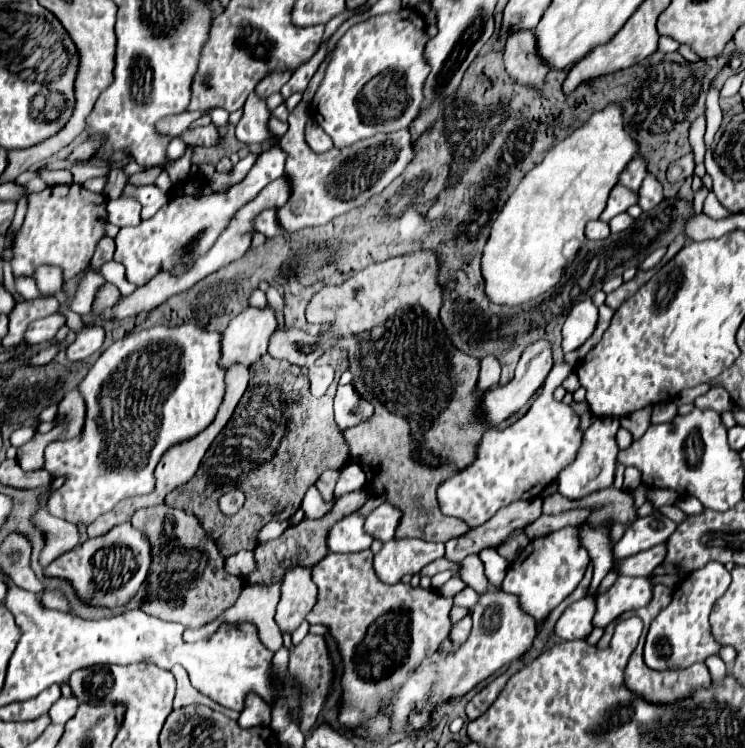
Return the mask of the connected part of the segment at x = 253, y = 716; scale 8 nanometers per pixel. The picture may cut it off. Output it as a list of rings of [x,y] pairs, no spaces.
[[[258,696],[246,698],[246,708],[242,710],[238,724],[242,728],[254,728],[254,726],[268,726],[270,724],[270,710]]]

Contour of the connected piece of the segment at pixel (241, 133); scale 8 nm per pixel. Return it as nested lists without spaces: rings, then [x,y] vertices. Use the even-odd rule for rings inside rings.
[[[252,92],[250,98],[246,98],[242,110],[244,114],[236,124],[236,138],[244,144],[262,144],[266,140],[272,140],[272,134],[266,128],[266,120],[270,116],[266,102]]]

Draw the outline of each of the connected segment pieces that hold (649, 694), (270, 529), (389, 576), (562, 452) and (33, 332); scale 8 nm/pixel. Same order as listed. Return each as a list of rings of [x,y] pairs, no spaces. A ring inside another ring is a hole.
[[[644,636],[626,666],[626,686],[646,700],[674,702],[676,698],[684,698],[686,694],[690,694],[694,688],[710,684],[710,672],[704,664],[664,672],[650,670],[642,658],[642,646]]]
[[[291,520],[272,521],[266,524],[258,533],[258,543],[261,544],[268,540],[279,537],[289,527],[295,526],[296,523]]]
[[[392,538],[374,554],[374,570],[384,584],[400,582],[406,574],[418,574],[426,564],[444,556],[442,542],[426,542],[412,538]]]
[[[567,363],[555,364],[542,394],[518,422],[506,430],[488,430],[484,434],[474,464],[460,470],[438,488],[439,507],[444,515],[463,518],[470,527],[481,525],[510,502],[538,498],[538,494],[558,478],[558,472],[574,462],[584,436],[580,416],[572,406],[556,402],[552,396],[571,370]]]
[[[52,314],[46,318],[38,318],[30,324],[30,330],[26,330],[26,344],[42,344],[54,340],[58,328],[64,324],[64,318],[60,314]]]

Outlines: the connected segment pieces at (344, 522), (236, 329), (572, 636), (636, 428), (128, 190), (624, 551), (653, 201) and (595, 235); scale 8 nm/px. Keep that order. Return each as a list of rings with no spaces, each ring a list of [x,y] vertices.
[[[354,512],[354,514],[342,518],[330,530],[330,536],[328,536],[330,552],[348,554],[348,552],[360,552],[360,550],[370,548],[374,538],[370,534],[366,534],[364,520],[366,520],[366,516],[362,516],[360,512]]]
[[[248,306],[238,316],[234,316],[222,334],[222,360],[220,364],[228,368],[234,362],[250,366],[254,360],[262,358],[268,348],[268,338],[276,330],[278,318],[270,308]]]
[[[582,598],[572,602],[554,626],[554,634],[562,640],[584,640],[592,632],[594,616],[594,598]]]
[[[646,406],[646,408],[630,414],[630,416],[620,418],[620,424],[624,428],[628,428],[628,432],[634,436],[634,440],[638,440],[638,438],[644,436],[644,432],[650,426],[650,412],[652,412],[652,406]]]
[[[126,186],[124,194],[138,198],[138,202],[142,204],[142,220],[148,220],[152,214],[156,214],[168,200],[168,194],[158,190],[156,186]]]
[[[654,510],[654,514],[640,518],[628,526],[624,538],[614,544],[614,558],[624,560],[632,554],[664,544],[674,530],[676,530],[676,522]]]
[[[648,174],[648,176],[644,178],[644,182],[642,182],[638,194],[640,194],[638,206],[640,206],[644,212],[652,210],[654,206],[658,206],[658,204],[664,200],[664,196],[662,196],[662,184],[656,180],[654,174]]]
[[[594,220],[594,222],[588,222],[586,226],[586,238],[588,240],[602,240],[610,234],[610,226],[602,220]]]

